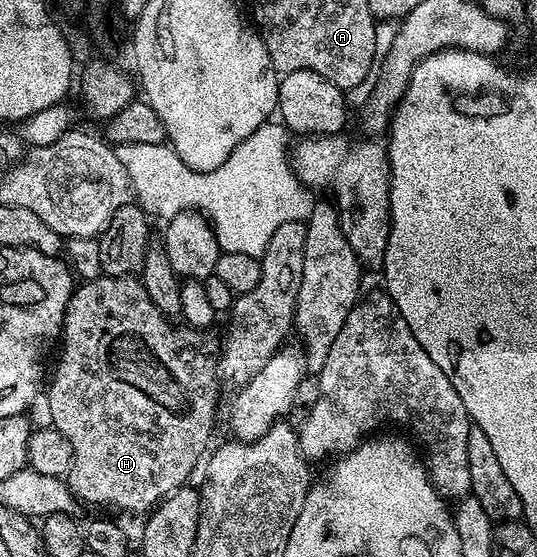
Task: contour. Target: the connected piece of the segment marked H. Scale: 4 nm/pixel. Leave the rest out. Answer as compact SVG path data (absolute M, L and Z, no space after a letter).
M99 276L93 281L85 281L74 288L73 294L69 296L65 321L61 324L61 336L59 338L59 350L61 354L57 357L57 366L53 369L53 378L48 378L47 394L51 401L52 428L60 431L71 443L73 462L67 474L67 484L72 490L74 497L89 501L98 501L101 505L114 505L117 509L145 509L156 506L163 497L174 493L176 489L182 488L185 481L193 473L193 468L206 456L205 444L213 433L213 412L217 409L217 385L219 378L215 368L215 349L205 342L206 335L196 328L182 327L176 329L174 322L166 317L151 301L144 283L136 276L108 277Z

